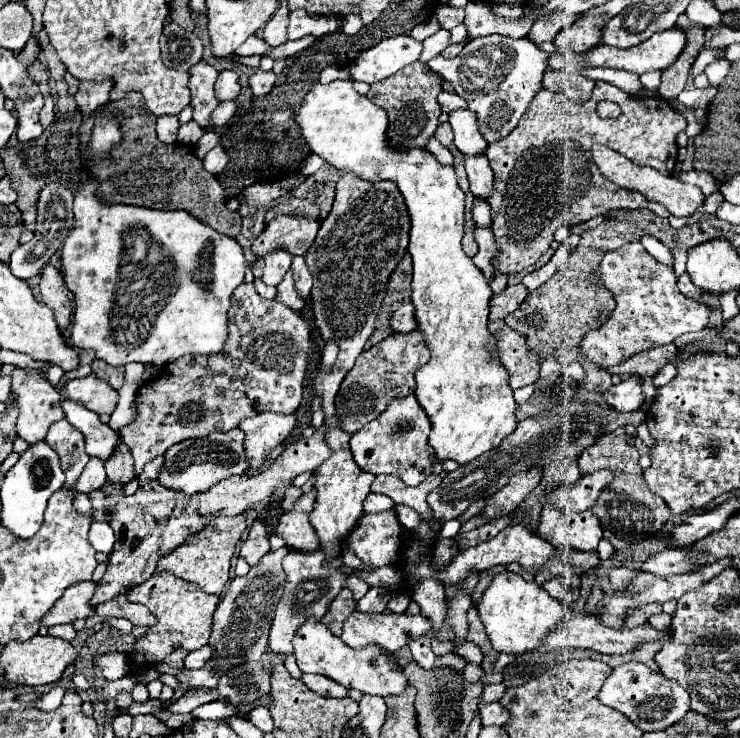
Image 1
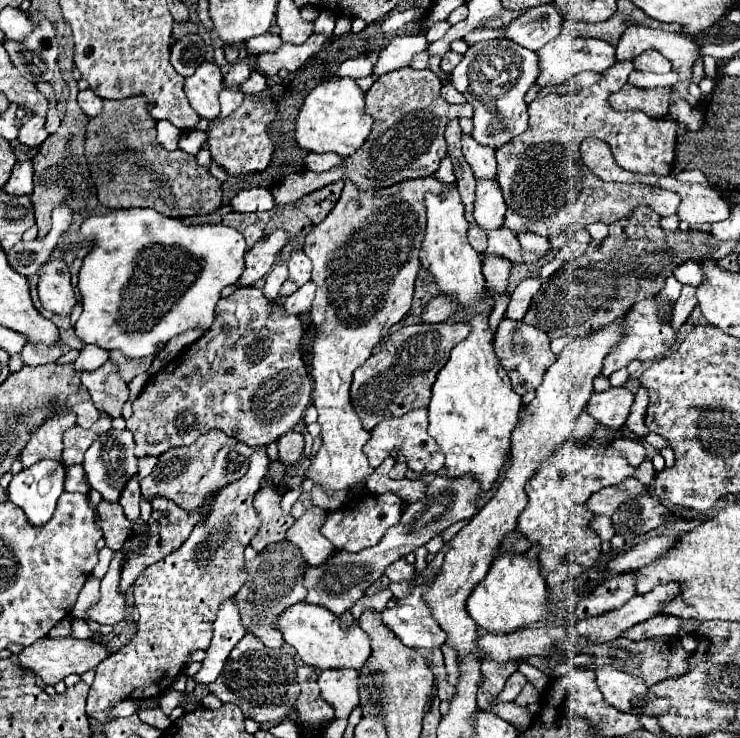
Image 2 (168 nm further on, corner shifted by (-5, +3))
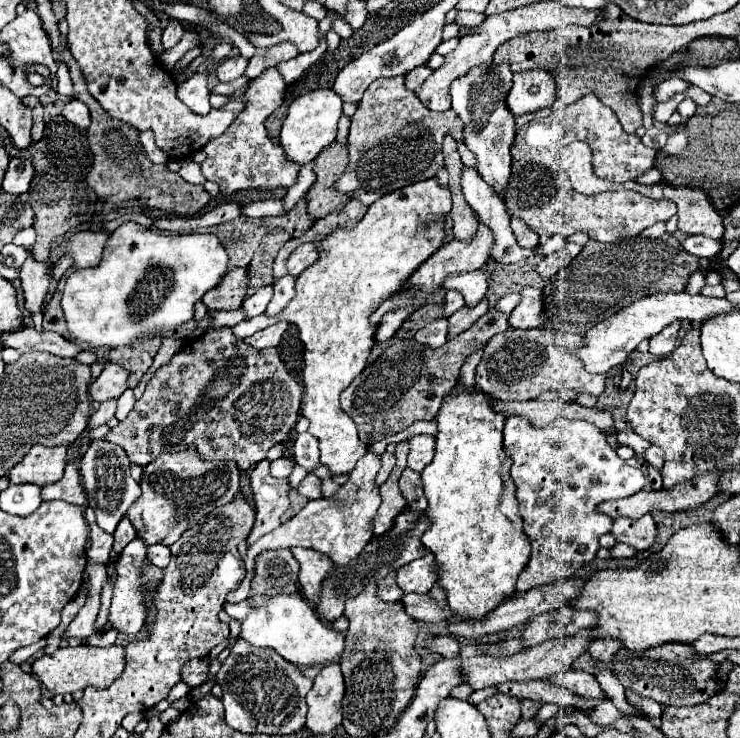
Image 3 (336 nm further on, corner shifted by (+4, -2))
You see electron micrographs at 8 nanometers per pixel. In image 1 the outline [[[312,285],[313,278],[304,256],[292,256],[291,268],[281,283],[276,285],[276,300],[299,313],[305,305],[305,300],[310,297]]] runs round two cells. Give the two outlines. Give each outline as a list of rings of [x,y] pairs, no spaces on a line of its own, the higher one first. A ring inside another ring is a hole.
[[[292,256],[293,280],[294,286],[299,297],[306,300],[310,297],[310,291],[313,285],[313,278],[307,267],[304,256]]]
[[[288,269],[281,283],[279,283],[279,285],[276,285],[276,289],[276,300],[282,301],[284,305],[287,305],[287,307],[290,307],[290,309],[294,309],[295,312],[299,313],[300,311],[302,311],[305,305],[305,300],[299,297],[299,294],[295,289],[292,269]]]

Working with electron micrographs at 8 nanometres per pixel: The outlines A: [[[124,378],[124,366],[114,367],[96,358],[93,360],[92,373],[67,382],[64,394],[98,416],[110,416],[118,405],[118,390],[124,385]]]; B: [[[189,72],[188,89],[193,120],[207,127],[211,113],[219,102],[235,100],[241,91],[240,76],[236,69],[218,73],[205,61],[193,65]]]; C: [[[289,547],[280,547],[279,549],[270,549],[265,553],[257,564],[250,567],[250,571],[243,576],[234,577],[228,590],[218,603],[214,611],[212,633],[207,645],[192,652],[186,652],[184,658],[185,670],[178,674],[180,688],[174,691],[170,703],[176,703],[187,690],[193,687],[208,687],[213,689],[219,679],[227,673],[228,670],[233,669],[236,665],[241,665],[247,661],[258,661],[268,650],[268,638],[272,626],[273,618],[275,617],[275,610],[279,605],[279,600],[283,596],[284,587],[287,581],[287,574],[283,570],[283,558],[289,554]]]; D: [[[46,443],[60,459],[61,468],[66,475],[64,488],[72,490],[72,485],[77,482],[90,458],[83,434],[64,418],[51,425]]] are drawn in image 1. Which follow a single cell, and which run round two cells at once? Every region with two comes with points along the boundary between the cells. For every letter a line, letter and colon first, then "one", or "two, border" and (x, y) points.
A: two, border (92, 372), (106, 380), (117, 390)
B: two, border (219, 73), (213, 86), (214, 95), (219, 101)
C: two, border (208, 644), (212, 646), (213, 652), (205, 665), (195, 669), (185, 668)
D: one

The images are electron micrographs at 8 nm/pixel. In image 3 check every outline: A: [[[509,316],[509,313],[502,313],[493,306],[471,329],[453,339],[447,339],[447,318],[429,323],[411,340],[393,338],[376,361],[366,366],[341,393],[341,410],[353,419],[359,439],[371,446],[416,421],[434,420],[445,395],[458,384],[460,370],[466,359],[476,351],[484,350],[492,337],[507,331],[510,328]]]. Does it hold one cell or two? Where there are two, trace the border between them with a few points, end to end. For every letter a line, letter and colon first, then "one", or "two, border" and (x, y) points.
A: two, border (413, 338), (433, 349), (442, 345), (447, 339)

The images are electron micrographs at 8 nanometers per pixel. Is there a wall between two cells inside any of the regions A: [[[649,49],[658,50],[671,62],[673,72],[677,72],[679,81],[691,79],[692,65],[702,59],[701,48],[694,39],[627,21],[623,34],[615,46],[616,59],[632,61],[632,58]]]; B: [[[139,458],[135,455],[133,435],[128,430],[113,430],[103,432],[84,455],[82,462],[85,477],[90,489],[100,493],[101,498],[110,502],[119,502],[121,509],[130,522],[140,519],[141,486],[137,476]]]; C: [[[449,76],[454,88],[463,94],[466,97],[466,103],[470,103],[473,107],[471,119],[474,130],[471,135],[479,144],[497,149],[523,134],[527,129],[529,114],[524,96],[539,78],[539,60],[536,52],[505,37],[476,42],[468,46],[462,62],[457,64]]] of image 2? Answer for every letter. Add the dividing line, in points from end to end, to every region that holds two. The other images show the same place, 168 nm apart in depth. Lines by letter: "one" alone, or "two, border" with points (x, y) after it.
A: one
B: two, border (136, 475), (132, 475), (124, 483), (118, 496), (119, 501)
C: one

